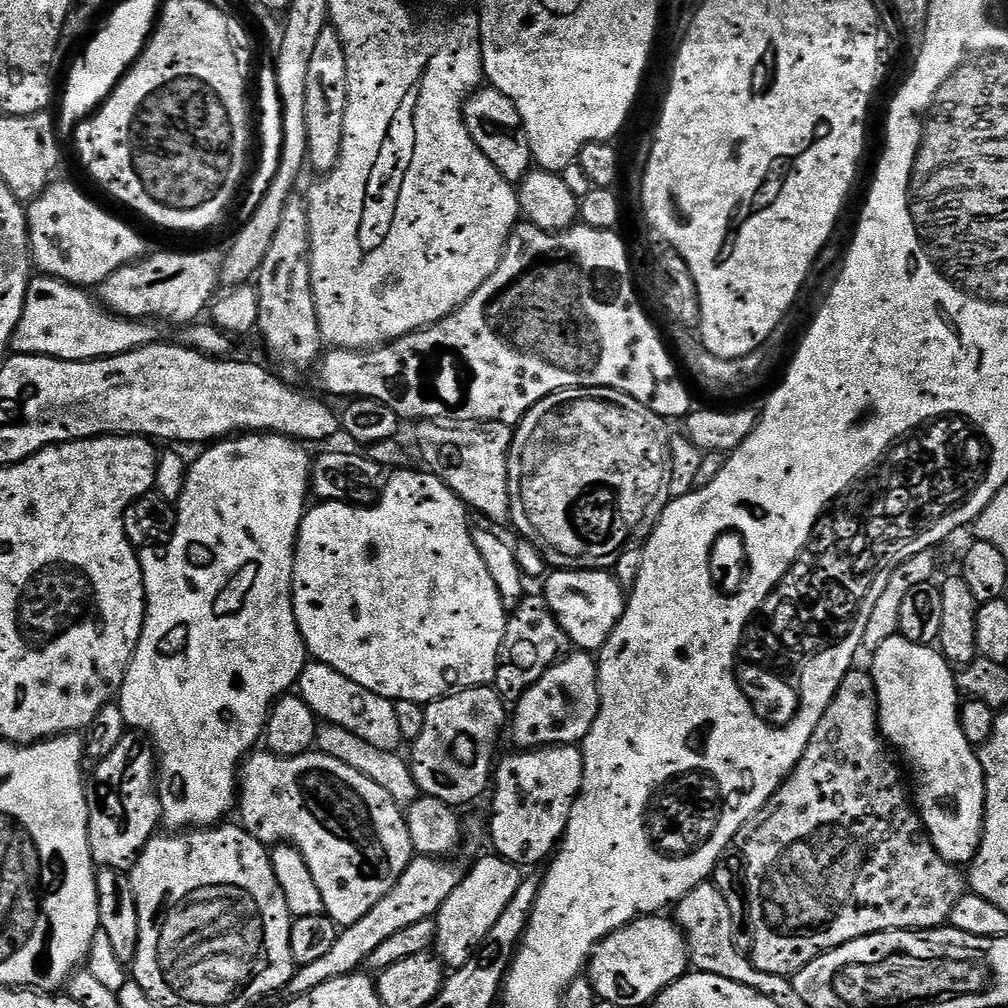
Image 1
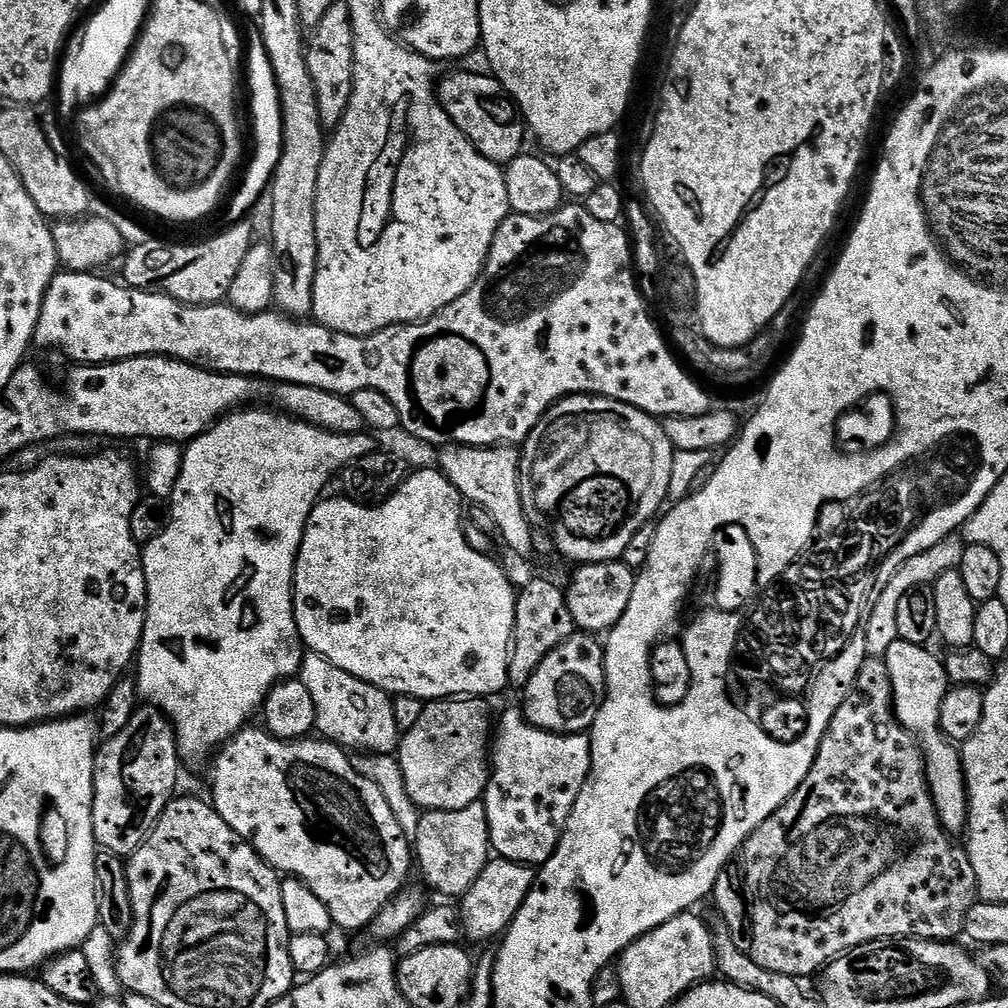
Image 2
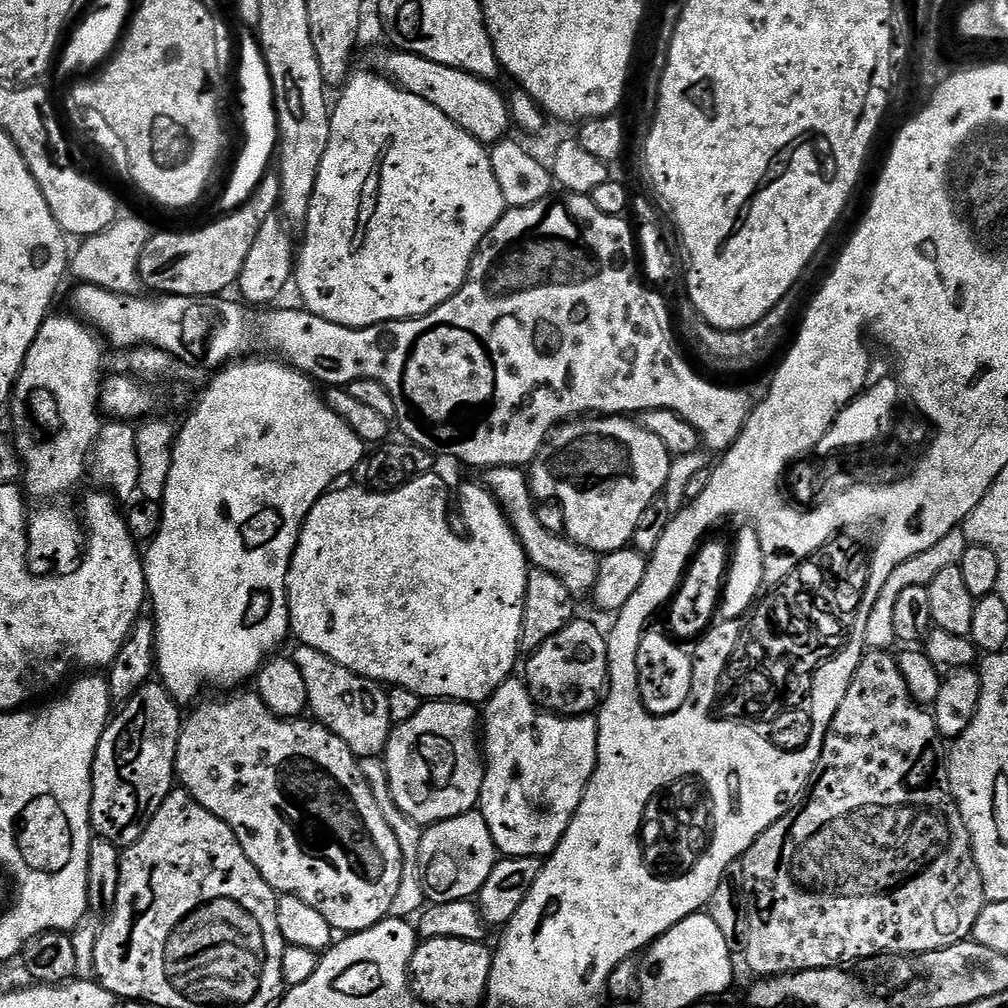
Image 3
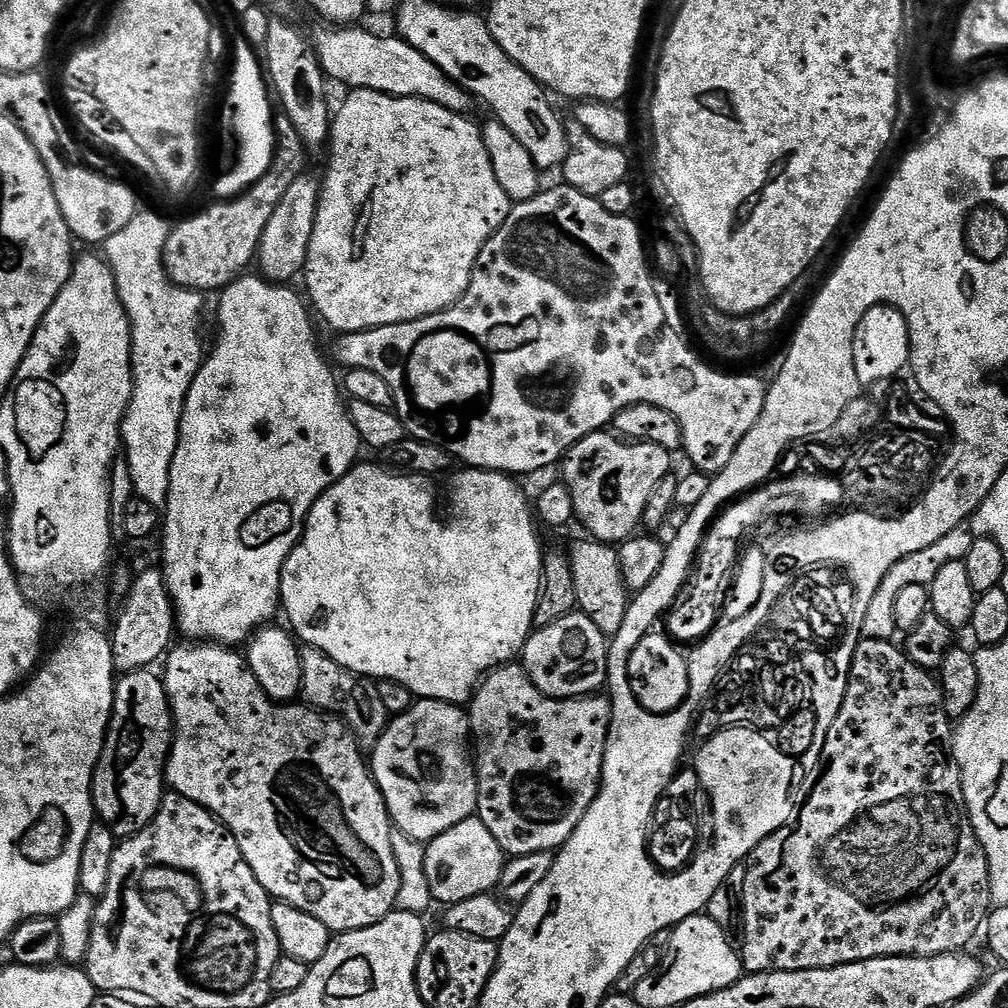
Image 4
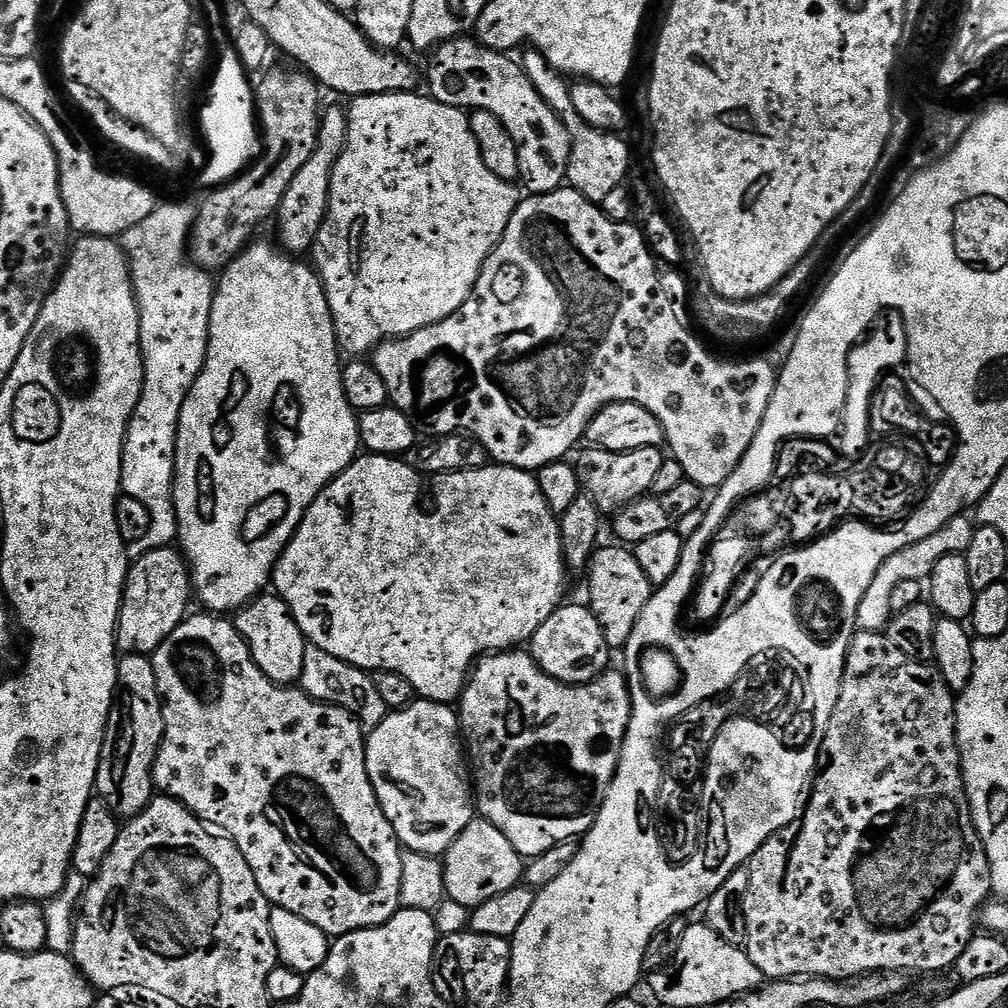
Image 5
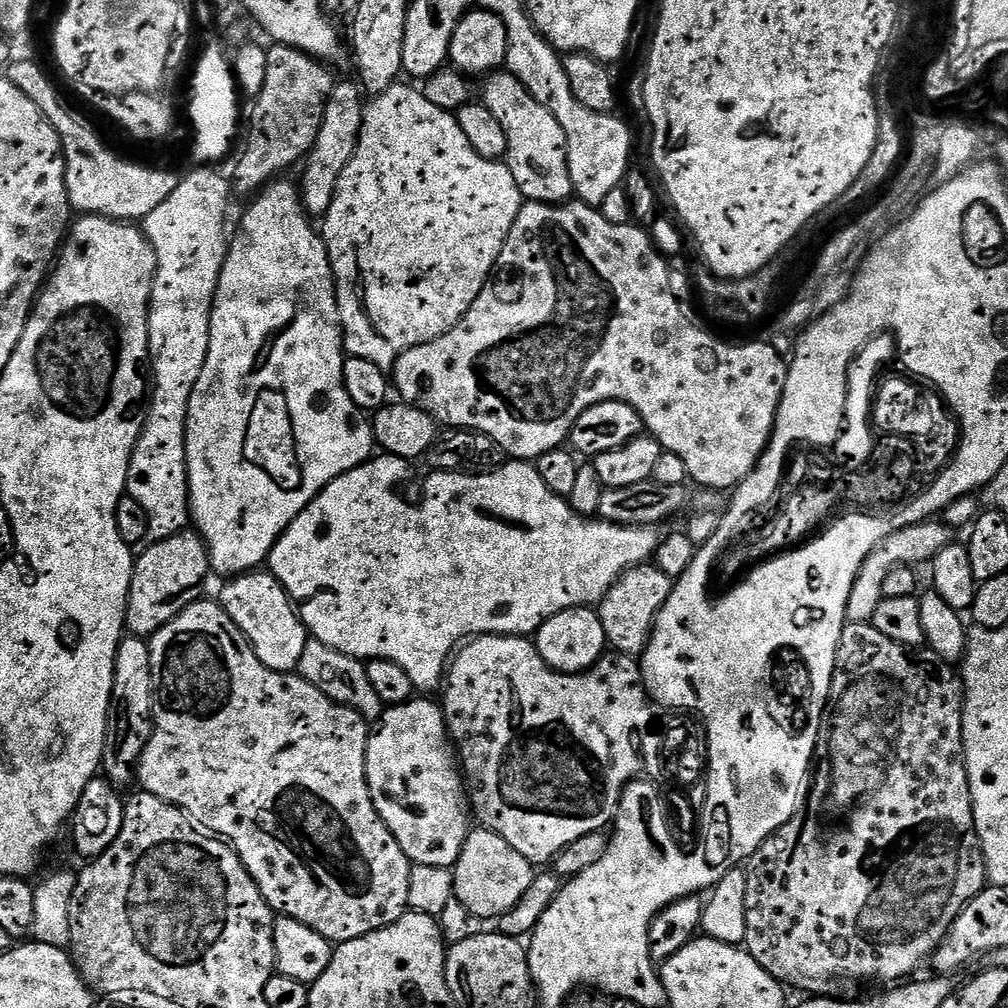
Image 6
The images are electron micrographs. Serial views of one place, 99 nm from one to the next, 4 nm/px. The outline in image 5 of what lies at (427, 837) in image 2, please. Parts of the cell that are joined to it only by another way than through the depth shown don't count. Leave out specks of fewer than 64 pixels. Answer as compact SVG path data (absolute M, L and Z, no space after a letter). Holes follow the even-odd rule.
M473 818L458 834L458 838L448 847L442 857L444 867L444 890L449 901L461 904L465 910L476 908L482 902L490 902L490 898L498 898L511 888L521 883L525 861L510 846L510 842L498 826L489 820Z

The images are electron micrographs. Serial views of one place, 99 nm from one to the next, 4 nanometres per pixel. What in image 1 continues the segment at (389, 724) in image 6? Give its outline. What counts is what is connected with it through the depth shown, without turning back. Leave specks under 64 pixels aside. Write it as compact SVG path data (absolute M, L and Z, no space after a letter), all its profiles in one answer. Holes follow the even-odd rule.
M492 686L461 688L425 707L418 738L410 744L414 782L423 795L461 806L489 791L497 759L496 743L510 720L509 709L504 708L507 708L506 701Z

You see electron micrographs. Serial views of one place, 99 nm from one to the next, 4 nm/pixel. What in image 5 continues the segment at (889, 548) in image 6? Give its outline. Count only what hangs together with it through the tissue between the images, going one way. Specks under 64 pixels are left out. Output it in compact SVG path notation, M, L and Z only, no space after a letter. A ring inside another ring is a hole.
M961 514L950 518L950 522L946 522L946 526L938 530L938 534L930 534L930 538L922 538L922 542L914 542L906 546L906 550L898 550L898 554L890 554L890 558L882 562L878 574L874 574L874 582L870 582L862 602L858 602L856 628L859 631L883 633L887 629L888 621L894 615L890 606L890 597L893 596L897 586L902 582L927 581L932 575L934 566L938 566L942 558L950 554L964 555L965 550L970 546L970 538L974 538L977 530L977 525L971 519L968 521L966 517L967 515Z

